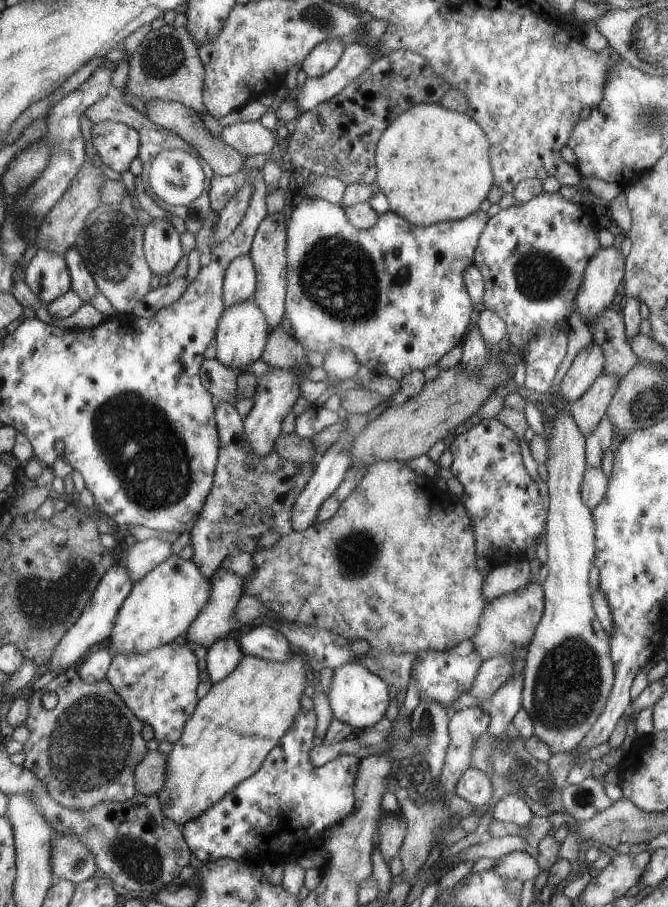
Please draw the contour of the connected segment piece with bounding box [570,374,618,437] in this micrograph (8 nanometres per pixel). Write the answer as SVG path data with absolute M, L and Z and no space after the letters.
M599 375L589 388L572 402L570 415L584 437L597 426L601 416L606 412L611 397L618 388L614 378L613 375Z

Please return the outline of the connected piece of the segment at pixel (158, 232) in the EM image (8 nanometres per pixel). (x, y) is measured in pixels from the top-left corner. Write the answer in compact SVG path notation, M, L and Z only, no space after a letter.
M164 218L151 219L144 229L143 250L146 250L150 271L158 278L167 277L182 256L180 234Z

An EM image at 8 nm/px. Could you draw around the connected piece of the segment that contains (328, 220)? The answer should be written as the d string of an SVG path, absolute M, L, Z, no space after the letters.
M304 197L293 208L287 222L286 313L289 324L293 328L293 338L305 350L319 352L323 356L337 345L351 349L360 364L370 368L375 377L385 374L385 376L390 376L398 381L412 370L420 370L422 372L427 366L436 364L439 358L448 350L451 350L454 346L461 345L469 330L469 326L471 326L471 315L477 310L470 295L467 294L466 285L462 279L462 272L463 269L473 262L478 238L486 226L487 219L487 214L479 209L462 219L436 222L433 225L420 227L412 225L394 212L387 211L378 215L378 221L373 226L359 229L349 222L343 206L323 199Z

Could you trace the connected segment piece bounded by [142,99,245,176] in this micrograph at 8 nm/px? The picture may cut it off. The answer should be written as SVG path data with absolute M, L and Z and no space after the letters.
M161 99L142 100L146 107L145 117L158 127L167 129L181 137L190 144L195 152L211 167L215 175L225 176L237 172L244 163L243 158L234 148L225 144L221 139L211 135L204 127L201 116L189 107L183 106L177 101L166 101Z

